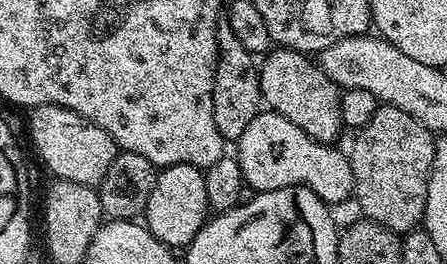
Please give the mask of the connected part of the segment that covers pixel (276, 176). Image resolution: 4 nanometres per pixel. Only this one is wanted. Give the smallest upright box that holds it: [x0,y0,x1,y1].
[236,109,354,205]

